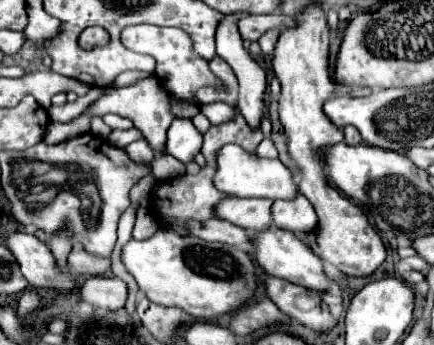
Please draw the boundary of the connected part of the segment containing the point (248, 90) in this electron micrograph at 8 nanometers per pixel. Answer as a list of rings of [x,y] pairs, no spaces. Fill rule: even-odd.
[[[224,16],[218,32],[216,32],[216,54],[224,58],[238,82],[238,108],[242,108],[242,116],[250,120],[250,124],[260,124],[264,114],[264,90],[266,90],[266,74],[256,64],[256,60],[244,50],[242,38],[238,36],[238,28],[234,28],[234,16]]]

